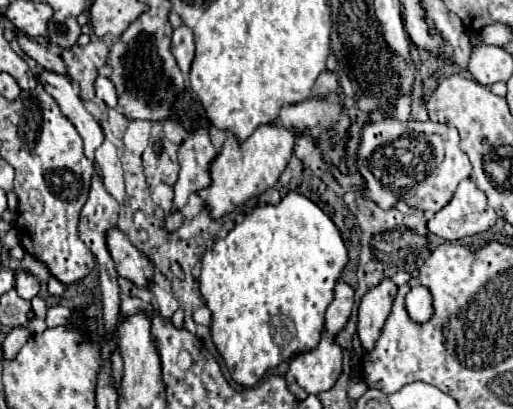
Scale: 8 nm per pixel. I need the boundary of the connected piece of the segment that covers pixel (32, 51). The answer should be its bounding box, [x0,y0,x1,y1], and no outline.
[17,33,65,75]

